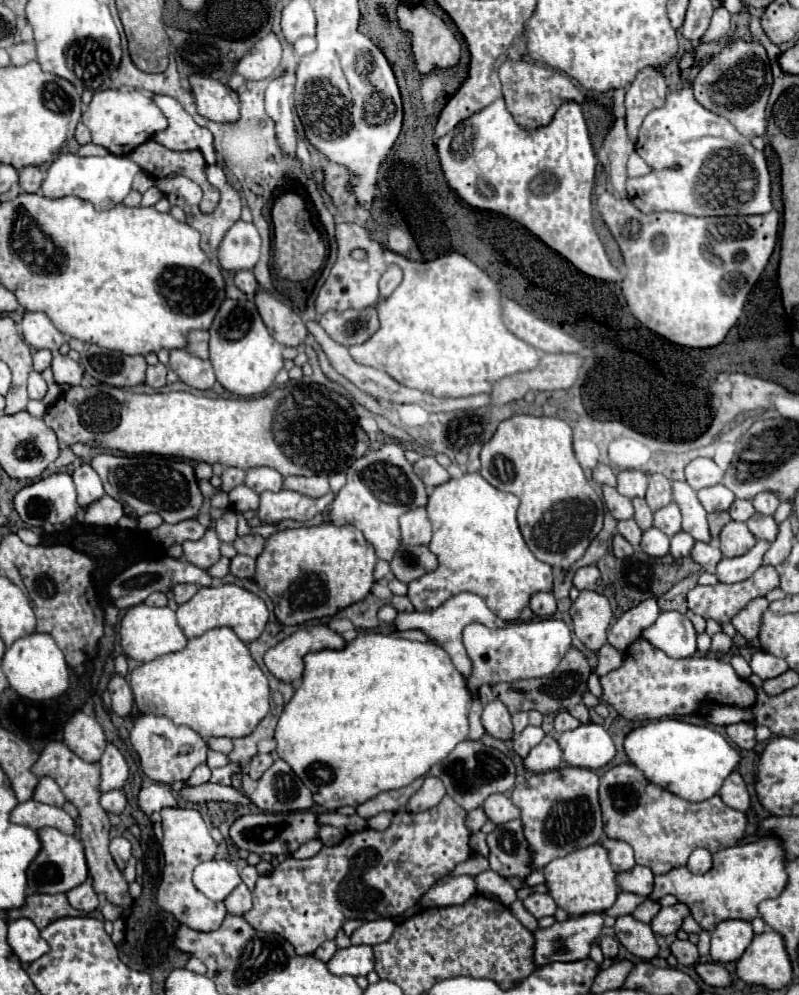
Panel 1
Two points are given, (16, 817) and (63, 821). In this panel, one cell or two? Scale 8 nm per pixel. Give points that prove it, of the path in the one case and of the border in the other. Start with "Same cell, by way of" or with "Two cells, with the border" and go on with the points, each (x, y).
Same cell, by way of (24, 812), (50, 818)

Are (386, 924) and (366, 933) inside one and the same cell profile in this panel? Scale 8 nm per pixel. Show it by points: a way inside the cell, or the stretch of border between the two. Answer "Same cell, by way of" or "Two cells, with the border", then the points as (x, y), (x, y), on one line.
Same cell, by way of (373, 925)

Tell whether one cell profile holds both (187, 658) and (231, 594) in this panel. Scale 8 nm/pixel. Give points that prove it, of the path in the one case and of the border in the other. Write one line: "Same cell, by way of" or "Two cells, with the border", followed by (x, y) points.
Two cells, with the border (189, 640), (204, 635), (210, 629), (230, 627), (244, 643), (248, 644)

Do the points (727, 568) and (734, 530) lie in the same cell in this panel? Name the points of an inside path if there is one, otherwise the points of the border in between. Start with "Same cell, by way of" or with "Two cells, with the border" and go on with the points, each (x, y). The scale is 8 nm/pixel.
Two cells, with the border (723, 558), (744, 555), (744, 553), (747, 553), (754, 547), (757, 540)

